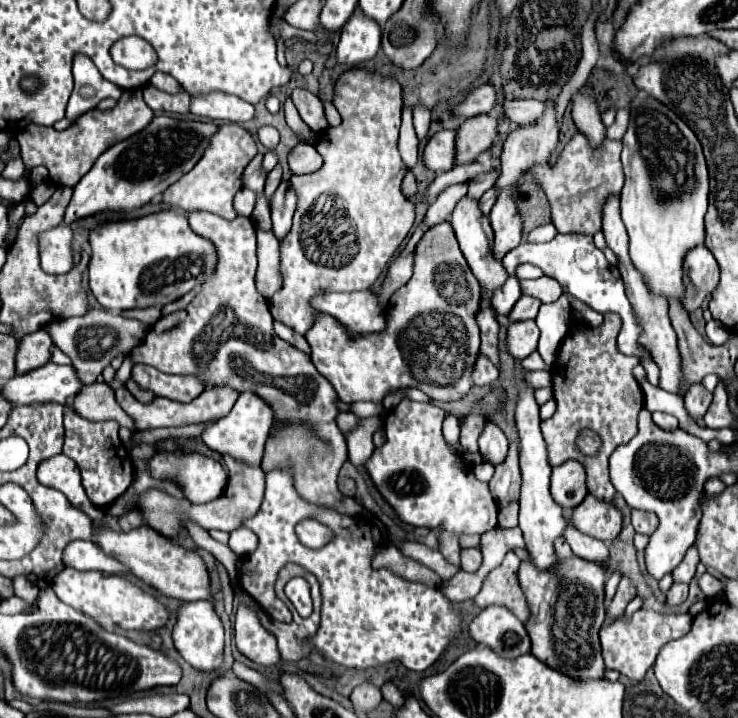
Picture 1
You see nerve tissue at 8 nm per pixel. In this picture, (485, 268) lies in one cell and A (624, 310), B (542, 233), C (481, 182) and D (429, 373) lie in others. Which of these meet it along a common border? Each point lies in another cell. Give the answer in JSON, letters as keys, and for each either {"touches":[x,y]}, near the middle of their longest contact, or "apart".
{"A":{"touches":[505,269]},"B":"apart","C":{"touches":[473,197]},"D":{"touches":[463,255]}}

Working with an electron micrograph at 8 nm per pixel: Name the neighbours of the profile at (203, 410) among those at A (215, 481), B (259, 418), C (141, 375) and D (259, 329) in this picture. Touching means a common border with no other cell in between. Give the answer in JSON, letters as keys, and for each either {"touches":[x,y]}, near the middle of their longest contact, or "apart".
{"A":"apart","B":{"touches":[231,408]},"C":{"touches":[180,401]},"D":{"touches":[224,384]}}

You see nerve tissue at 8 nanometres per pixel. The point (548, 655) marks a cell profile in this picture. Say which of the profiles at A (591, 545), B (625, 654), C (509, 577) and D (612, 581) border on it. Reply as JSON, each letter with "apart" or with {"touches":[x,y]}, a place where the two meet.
{"A":{"touches":[589,561]},"B":{"touches":[601,646]},"C":{"touches":[528,610]},"D":{"touches":[603,592]}}

